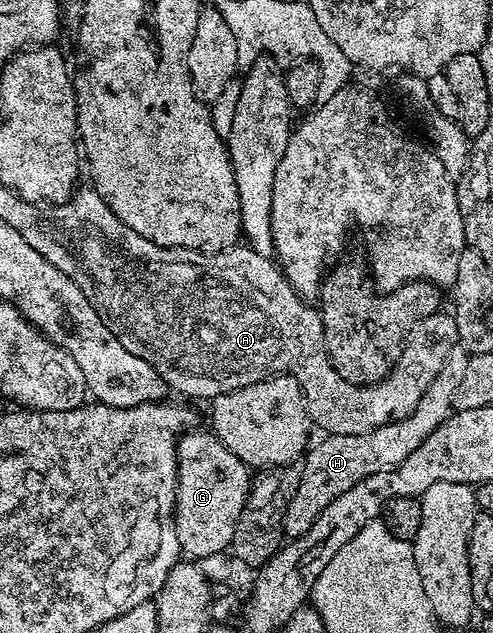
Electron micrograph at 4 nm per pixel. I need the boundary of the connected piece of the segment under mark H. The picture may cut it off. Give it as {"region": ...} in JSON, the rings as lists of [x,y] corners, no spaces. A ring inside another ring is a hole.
{"region":[[[454,347],[449,353],[449,358],[443,363],[443,367],[439,367],[439,371],[429,386],[423,391],[423,395],[419,399],[413,412],[409,416],[404,417],[401,421],[388,421],[386,425],[380,425],[378,429],[372,429],[369,433],[360,433],[359,435],[325,435],[317,446],[310,448],[304,454],[303,462],[300,466],[301,478],[299,485],[295,487],[295,491],[291,495],[291,499],[287,503],[287,511],[285,512],[285,532],[290,538],[303,535],[311,527],[311,523],[315,523],[315,519],[319,519],[319,515],[323,511],[323,507],[327,507],[327,503],[331,503],[331,499],[335,499],[339,495],[343,495],[343,491],[349,491],[355,483],[359,483],[363,479],[367,479],[376,473],[382,473],[385,469],[393,469],[407,457],[411,455],[411,451],[415,451],[415,447],[419,447],[419,443],[423,441],[435,429],[437,425],[449,417],[451,410],[454,408],[453,392],[455,387],[459,387],[460,380],[463,379],[464,373],[467,371],[467,363],[470,354],[464,348]]]}

